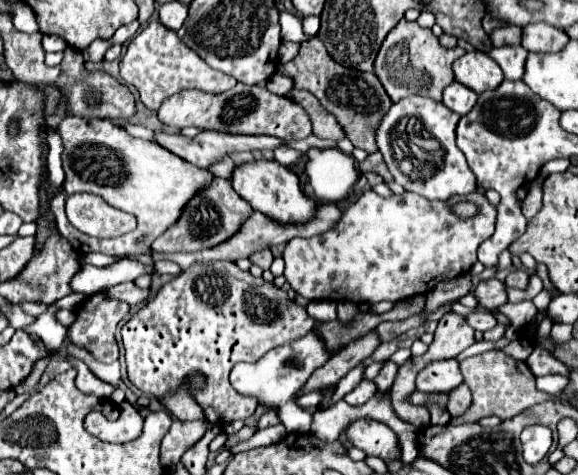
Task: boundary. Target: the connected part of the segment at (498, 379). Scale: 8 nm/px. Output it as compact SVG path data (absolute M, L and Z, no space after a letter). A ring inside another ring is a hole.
M484 352L478 356L466 358L460 364L460 370L462 370L464 382L472 390L472 406L460 418L450 418L450 424L454 424L454 426L478 422L484 416L498 416L498 418L506 420L548 398L546 394L536 390L534 374L530 372L526 362L518 362L502 352Z

